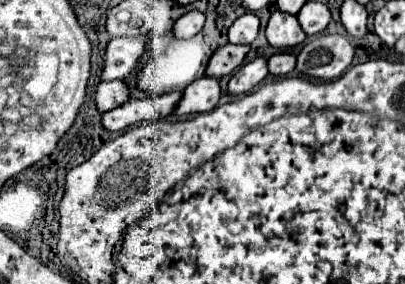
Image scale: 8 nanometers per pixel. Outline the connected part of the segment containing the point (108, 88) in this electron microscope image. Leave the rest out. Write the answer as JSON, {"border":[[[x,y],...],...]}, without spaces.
{"border":[[[118,79],[118,81],[102,81],[98,85],[96,105],[98,105],[98,111],[102,111],[102,113],[124,105],[128,99],[130,99],[130,91],[128,91],[126,81],[122,81],[122,79]]]}

